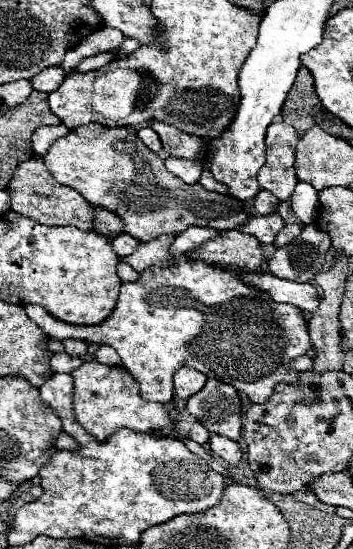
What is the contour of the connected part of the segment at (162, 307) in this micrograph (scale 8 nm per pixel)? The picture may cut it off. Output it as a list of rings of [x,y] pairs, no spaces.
[[[191,226],[185,232],[177,234],[171,254],[177,258],[173,268],[147,268],[139,274],[139,280],[133,284],[121,284],[117,304],[113,314],[95,326],[75,326],[55,320],[41,306],[25,306],[27,316],[39,328],[77,328],[77,338],[89,338],[89,342],[107,344],[117,350],[123,360],[123,367],[139,383],[141,396],[145,400],[169,402],[173,398],[173,374],[181,366],[193,366],[209,378],[217,378],[221,382],[229,382],[237,390],[245,392],[251,402],[261,402],[271,396],[273,386],[279,382],[293,384],[297,382],[299,372],[289,368],[289,362],[297,356],[307,354],[311,350],[311,340],[307,332],[307,322],[299,308],[285,303],[273,302],[269,296],[261,296],[261,292],[253,292],[253,288],[245,288],[233,272],[225,272],[221,268],[207,266],[205,262],[189,262],[185,252],[201,246],[201,242],[217,236],[217,230]]]

